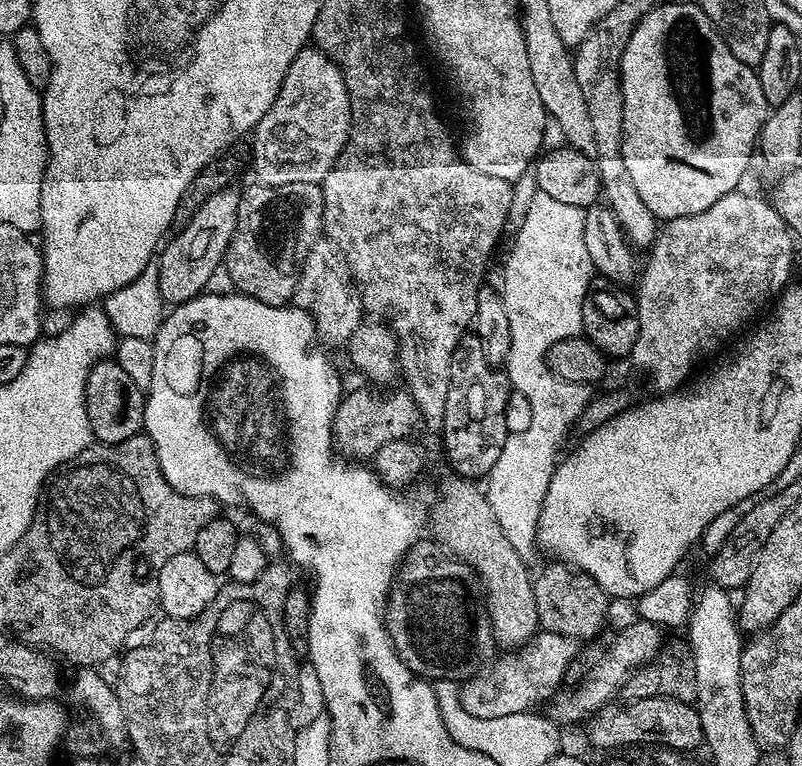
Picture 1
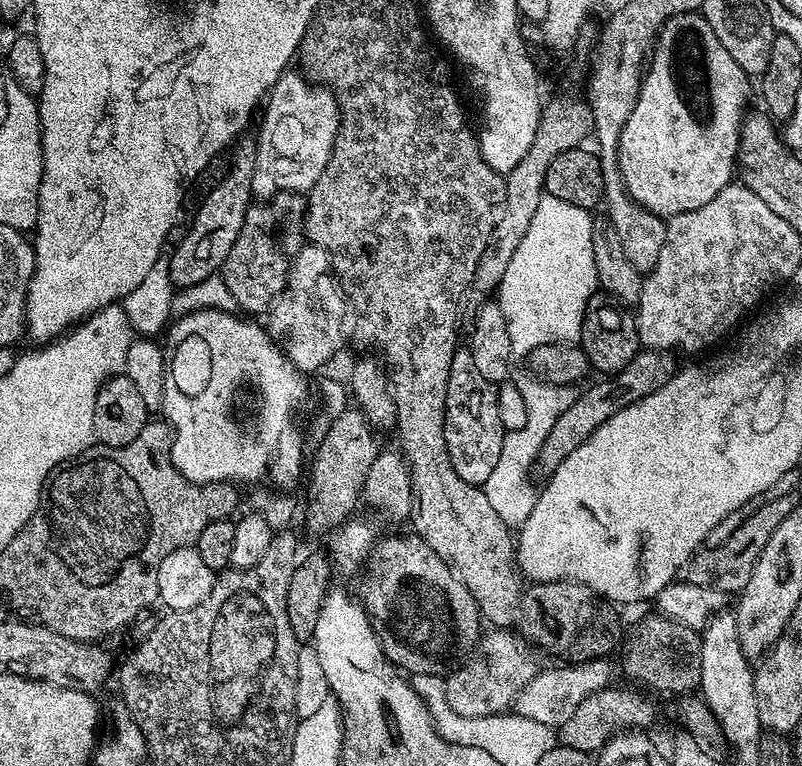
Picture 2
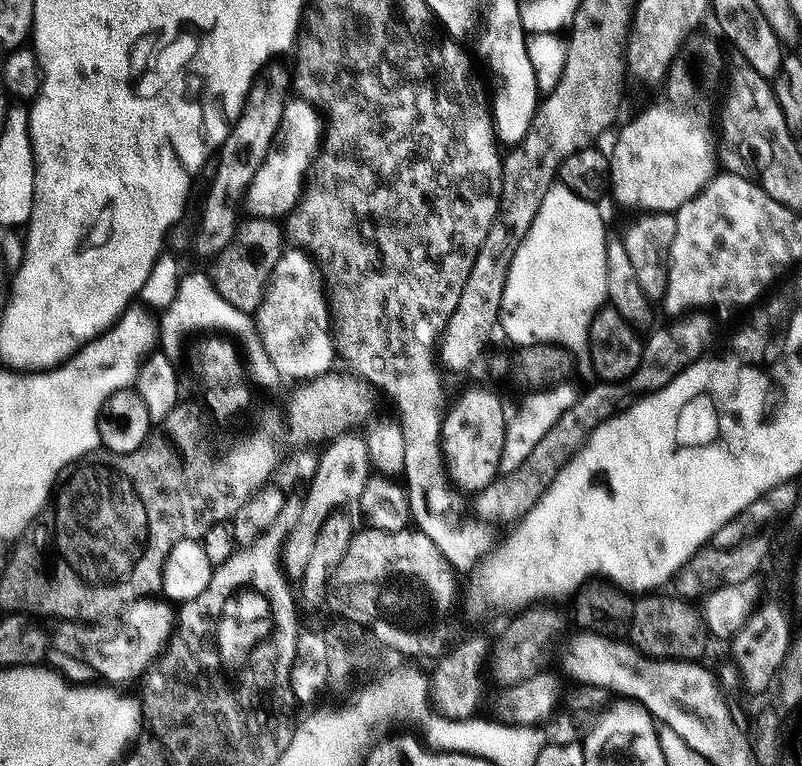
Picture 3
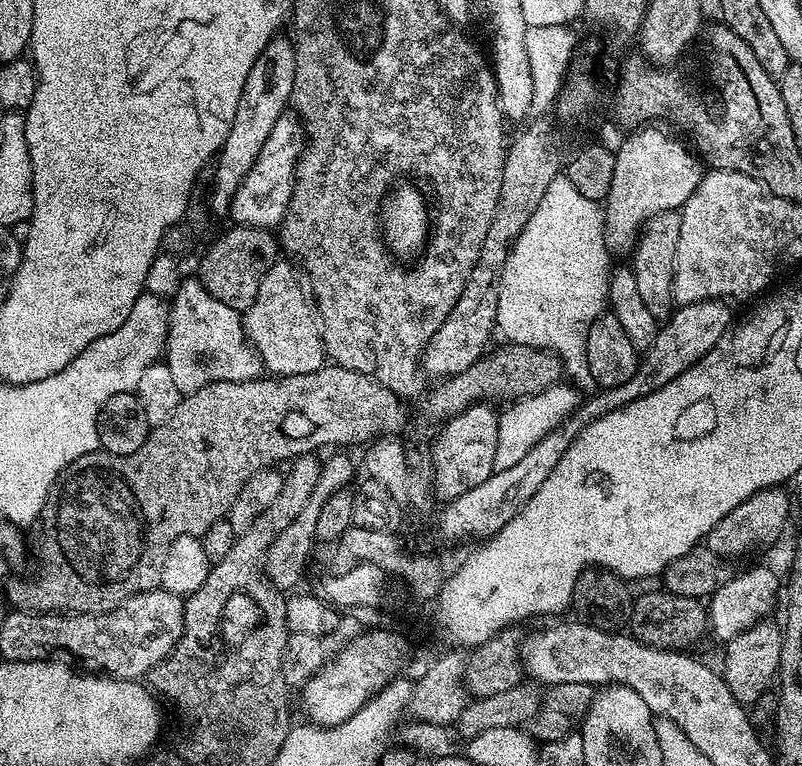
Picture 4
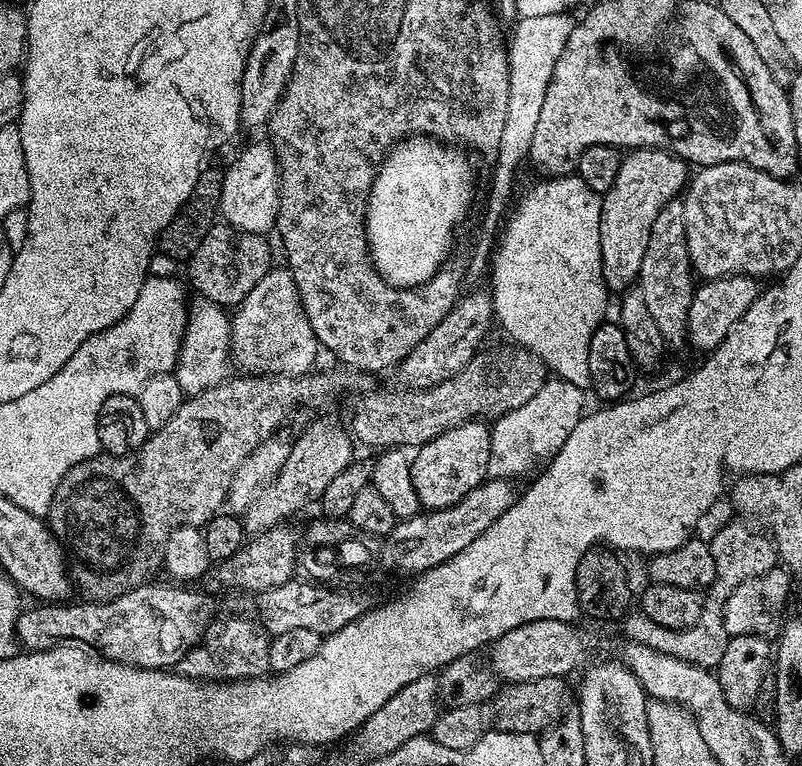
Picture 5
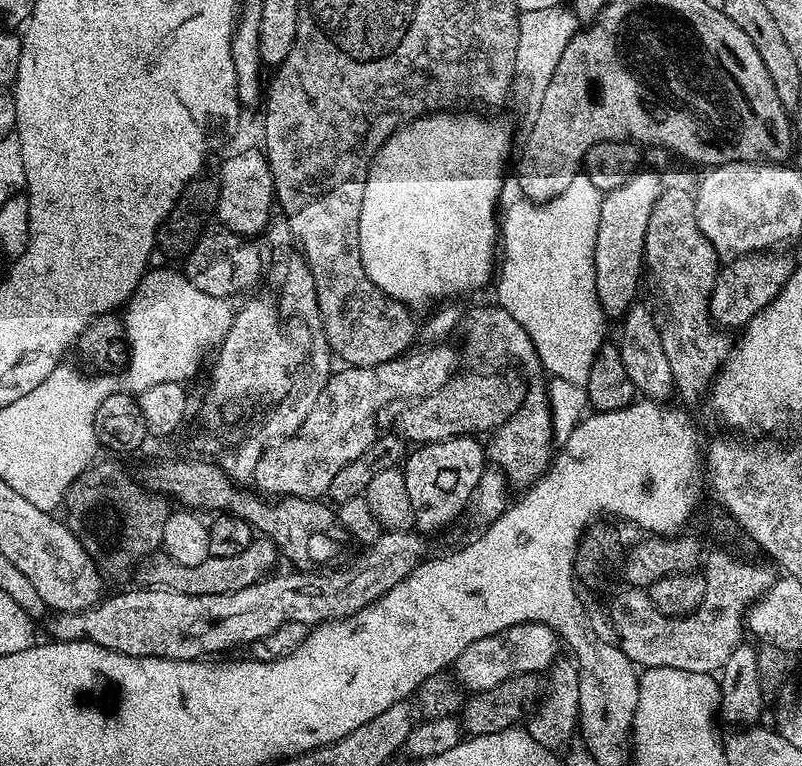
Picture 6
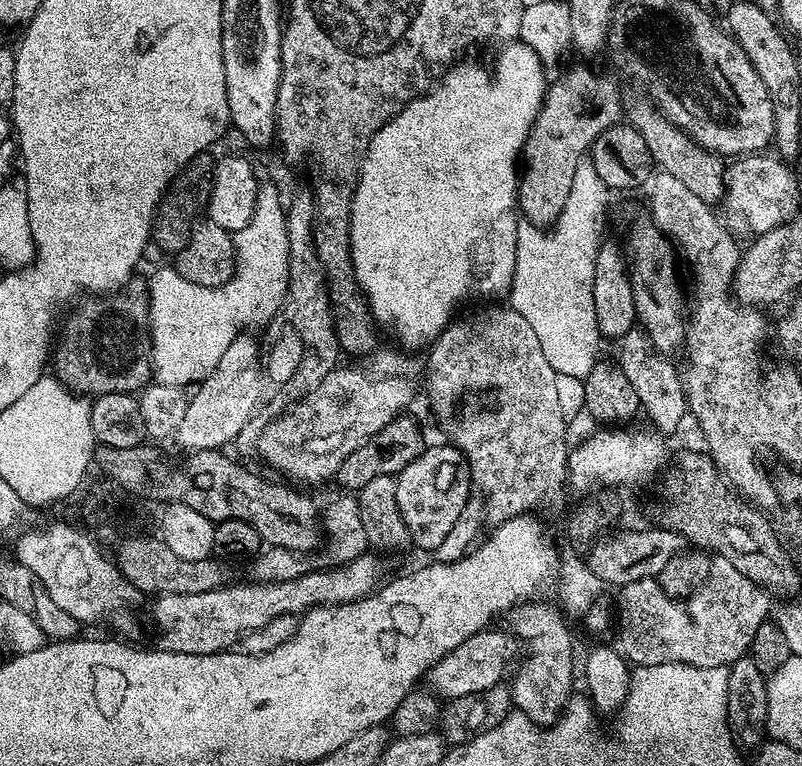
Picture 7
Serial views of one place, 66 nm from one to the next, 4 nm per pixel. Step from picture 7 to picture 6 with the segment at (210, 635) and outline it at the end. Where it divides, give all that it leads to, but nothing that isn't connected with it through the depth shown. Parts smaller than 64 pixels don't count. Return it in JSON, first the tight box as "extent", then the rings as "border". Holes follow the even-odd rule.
{"extent":[48,531,429,660],"border":[[[381,531],[379,538],[372,544],[367,545],[363,549],[364,552],[356,561],[353,562],[349,568],[336,568],[333,572],[300,572],[304,570],[292,570],[296,572],[284,572],[281,576],[277,574],[269,574],[263,580],[259,580],[254,586],[246,586],[246,590],[234,590],[230,594],[206,594],[205,596],[191,596],[190,594],[182,594],[181,592],[171,592],[165,588],[149,588],[147,586],[139,586],[133,592],[120,592],[117,596],[101,599],[100,603],[92,608],[87,608],[81,612],[57,612],[49,615],[48,632],[53,641],[57,640],[89,640],[103,648],[109,648],[115,652],[122,654],[130,654],[131,656],[153,656],[154,658],[166,658],[167,660],[199,660],[201,658],[212,658],[217,654],[216,652],[228,652],[231,648],[236,648],[239,644],[244,646],[252,645],[258,638],[266,638],[266,634],[274,634],[274,630],[278,630],[278,626],[282,626],[286,622],[302,622],[309,626],[318,624],[325,624],[327,620],[341,620],[350,614],[354,614],[358,610],[362,610],[366,606],[370,606],[378,598],[382,598],[382,594],[386,594],[390,590],[394,590],[394,586],[398,586],[398,582],[402,582],[405,578],[416,569],[422,561],[429,555],[428,544],[424,540],[425,537],[419,531]]]}

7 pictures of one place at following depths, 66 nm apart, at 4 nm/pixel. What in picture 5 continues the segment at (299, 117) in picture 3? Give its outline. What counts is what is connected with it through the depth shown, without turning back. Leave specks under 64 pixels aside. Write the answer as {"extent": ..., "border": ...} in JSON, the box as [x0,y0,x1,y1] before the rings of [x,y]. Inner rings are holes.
{"extent":[219,139,280,236],"border":[[[267,139],[256,140],[253,142],[249,148],[244,148],[236,156],[236,161],[229,166],[228,169],[223,169],[222,179],[220,182],[220,211],[219,215],[222,217],[223,223],[230,225],[232,228],[237,228],[243,232],[249,232],[250,234],[258,234],[259,236],[264,236],[271,233],[276,226],[276,216],[280,212],[280,168],[276,165],[276,151],[272,149],[271,143]]]}

